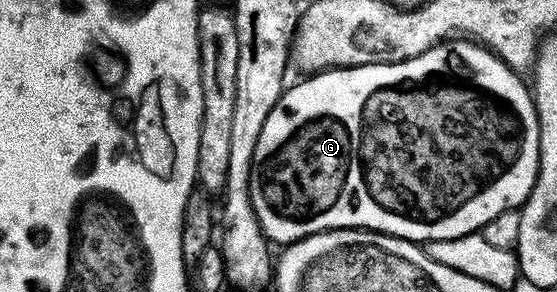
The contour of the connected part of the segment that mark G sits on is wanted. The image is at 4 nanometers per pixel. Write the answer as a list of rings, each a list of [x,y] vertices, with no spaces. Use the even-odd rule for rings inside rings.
[[[456,41],[453,47],[437,45],[409,59],[397,59],[388,63],[364,63],[354,67],[337,67],[309,74],[301,83],[287,88],[280,100],[270,109],[258,143],[254,145],[254,157],[250,169],[250,201],[258,217],[258,225],[273,244],[287,245],[304,239],[318,231],[338,227],[367,227],[384,235],[396,235],[399,239],[411,239],[423,245],[434,239],[457,239],[479,232],[498,213],[515,211],[523,207],[530,197],[540,172],[540,119],[536,116],[536,100],[533,92],[519,79],[517,72],[507,66],[495,51],[476,41]]]

